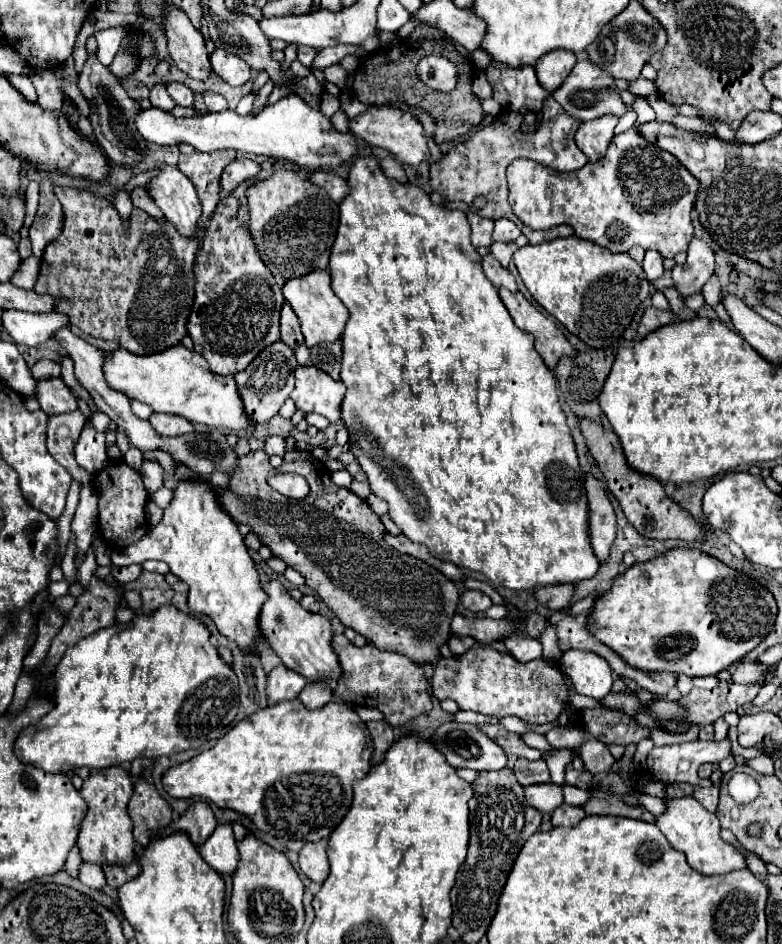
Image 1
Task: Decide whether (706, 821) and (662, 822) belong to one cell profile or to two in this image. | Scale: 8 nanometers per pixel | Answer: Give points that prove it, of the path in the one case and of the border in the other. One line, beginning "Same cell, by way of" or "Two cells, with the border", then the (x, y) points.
Same cell, by way of (705, 817)

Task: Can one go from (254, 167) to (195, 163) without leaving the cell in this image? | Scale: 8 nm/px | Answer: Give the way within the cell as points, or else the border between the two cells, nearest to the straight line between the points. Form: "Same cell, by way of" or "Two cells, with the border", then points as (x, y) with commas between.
Two cells, with the border (222, 194), (220, 176), (222, 175), (224, 168), (228, 166), (230, 162), (233, 162), (239, 155)

